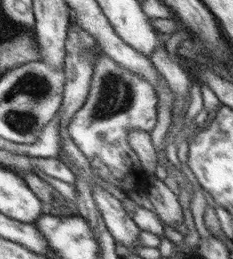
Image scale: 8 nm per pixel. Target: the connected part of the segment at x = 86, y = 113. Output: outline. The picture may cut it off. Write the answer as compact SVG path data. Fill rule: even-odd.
M101 53L93 67L89 96L68 125L71 139L89 159L93 174L120 196L129 190L147 192L149 176L143 170L138 154L127 142L127 134L131 130L151 132L157 123L157 101L153 85L143 75L121 67L111 57Z

